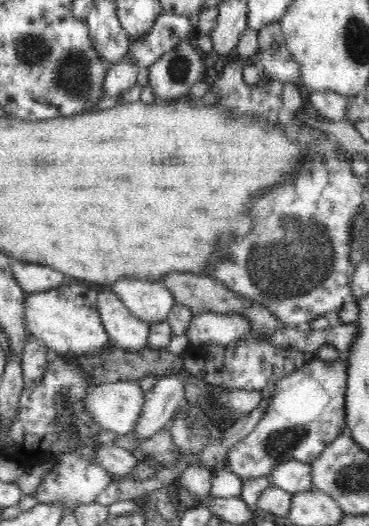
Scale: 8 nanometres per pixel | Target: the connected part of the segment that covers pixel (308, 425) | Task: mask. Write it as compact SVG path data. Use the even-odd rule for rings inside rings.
M318 354L307 355L308 359L297 370L274 383L274 392L265 412L256 427L244 439L240 439L228 449L224 462L240 478L266 476L270 478L271 469L276 464L291 459L309 464L324 451L346 428L345 397L347 391L347 358L334 362L324 362Z

